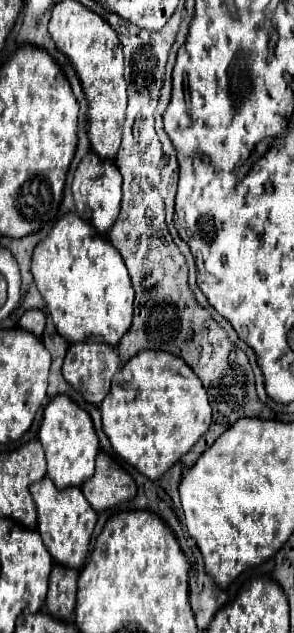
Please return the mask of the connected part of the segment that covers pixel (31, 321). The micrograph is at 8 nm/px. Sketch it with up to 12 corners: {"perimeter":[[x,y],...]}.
{"perimeter":[[31,309],[21,317],[19,327],[41,337],[45,311]]}

